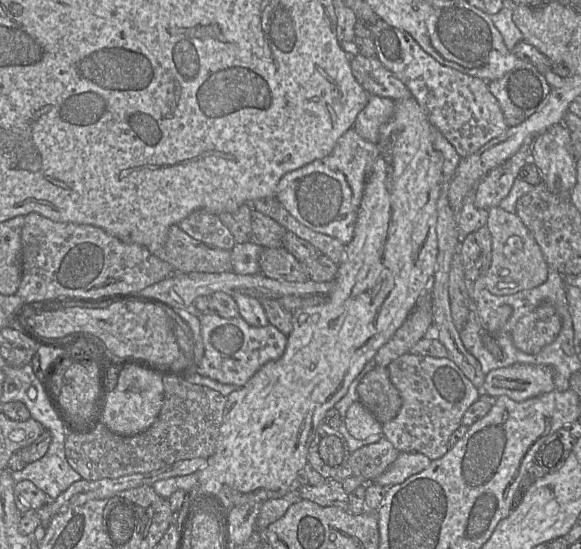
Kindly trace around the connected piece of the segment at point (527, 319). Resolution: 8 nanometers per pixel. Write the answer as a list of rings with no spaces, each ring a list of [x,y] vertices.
[[[542,303],[523,316],[512,330],[514,346],[527,354],[536,354],[552,343],[561,330],[561,319],[554,307]]]

